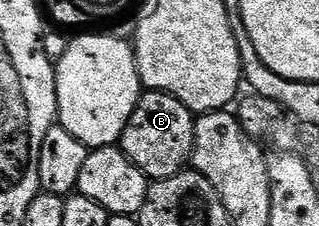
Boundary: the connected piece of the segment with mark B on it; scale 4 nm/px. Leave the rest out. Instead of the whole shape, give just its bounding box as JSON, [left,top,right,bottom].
[118,91,197,181]

